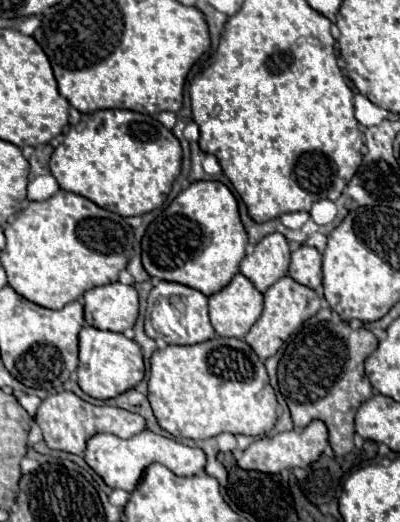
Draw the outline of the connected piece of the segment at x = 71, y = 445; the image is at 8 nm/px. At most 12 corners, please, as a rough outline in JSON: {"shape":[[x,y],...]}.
{"shape":[[48,396],[36,424],[54,450],[82,454],[98,432],[130,438],[140,414]]}

